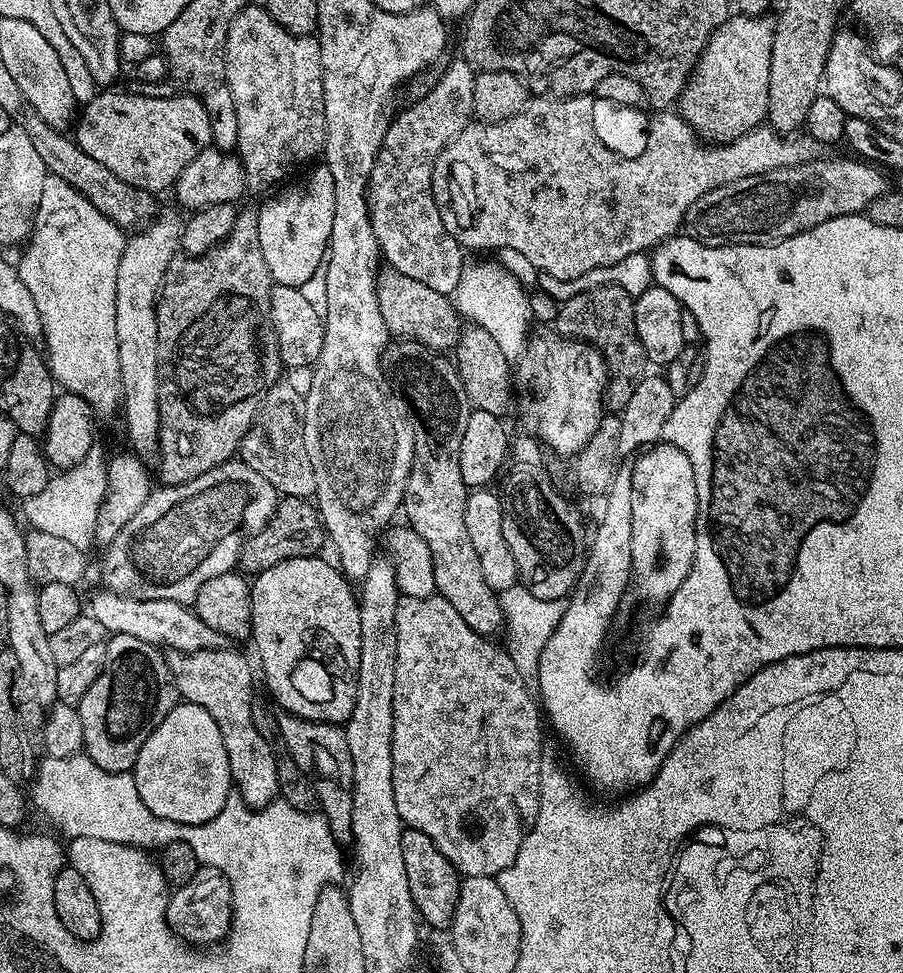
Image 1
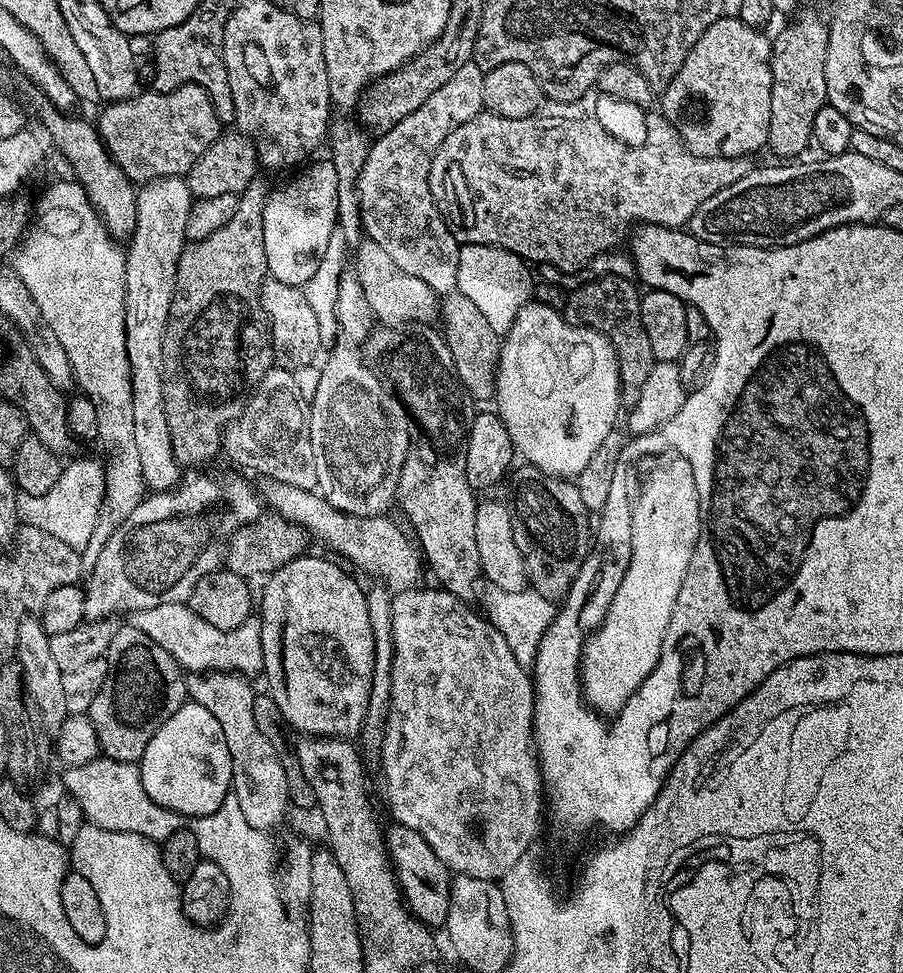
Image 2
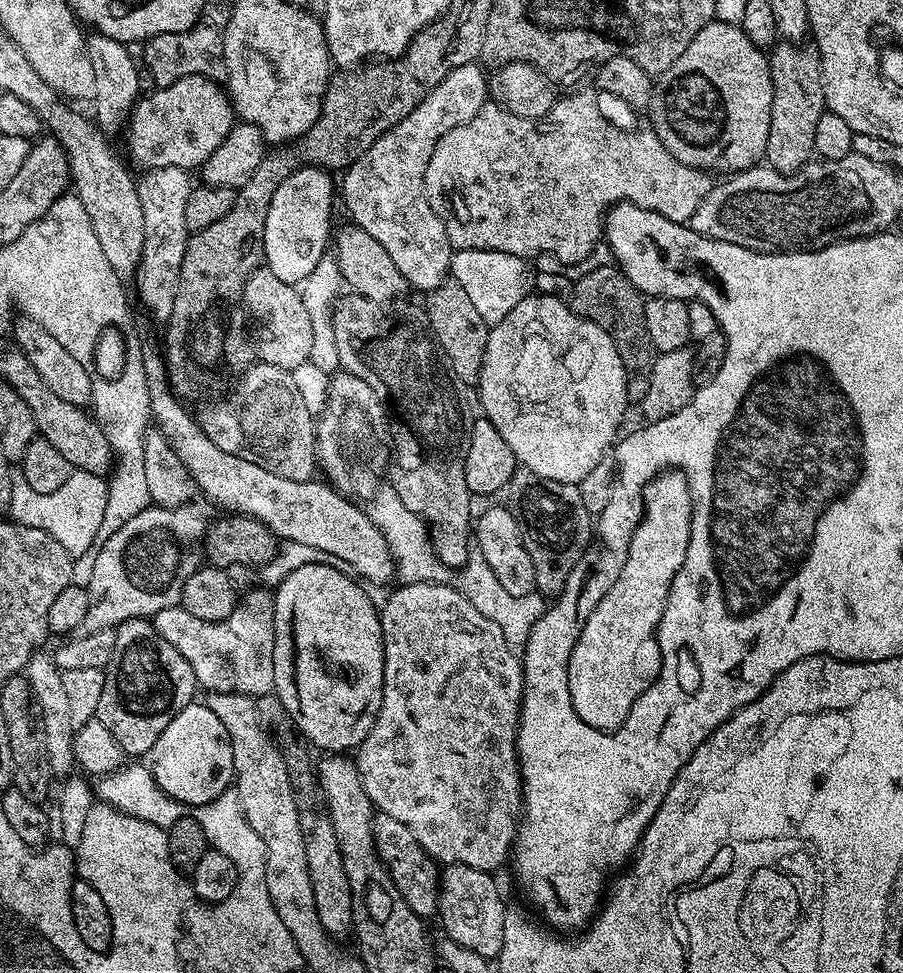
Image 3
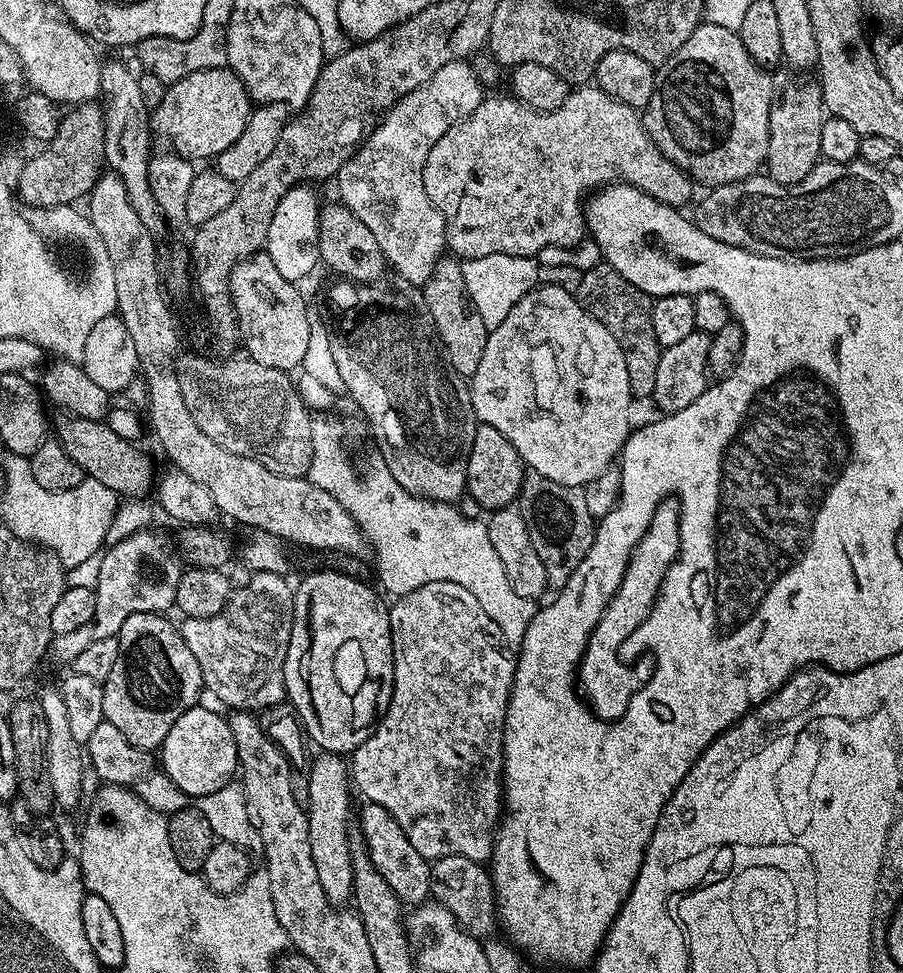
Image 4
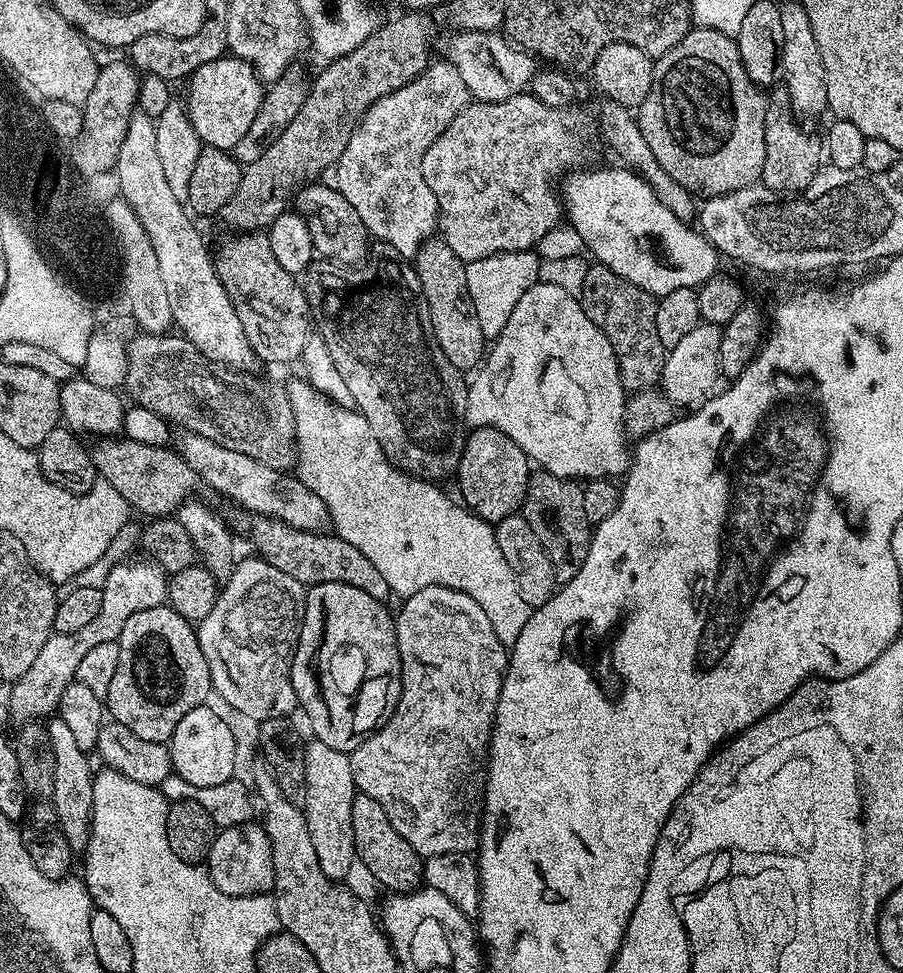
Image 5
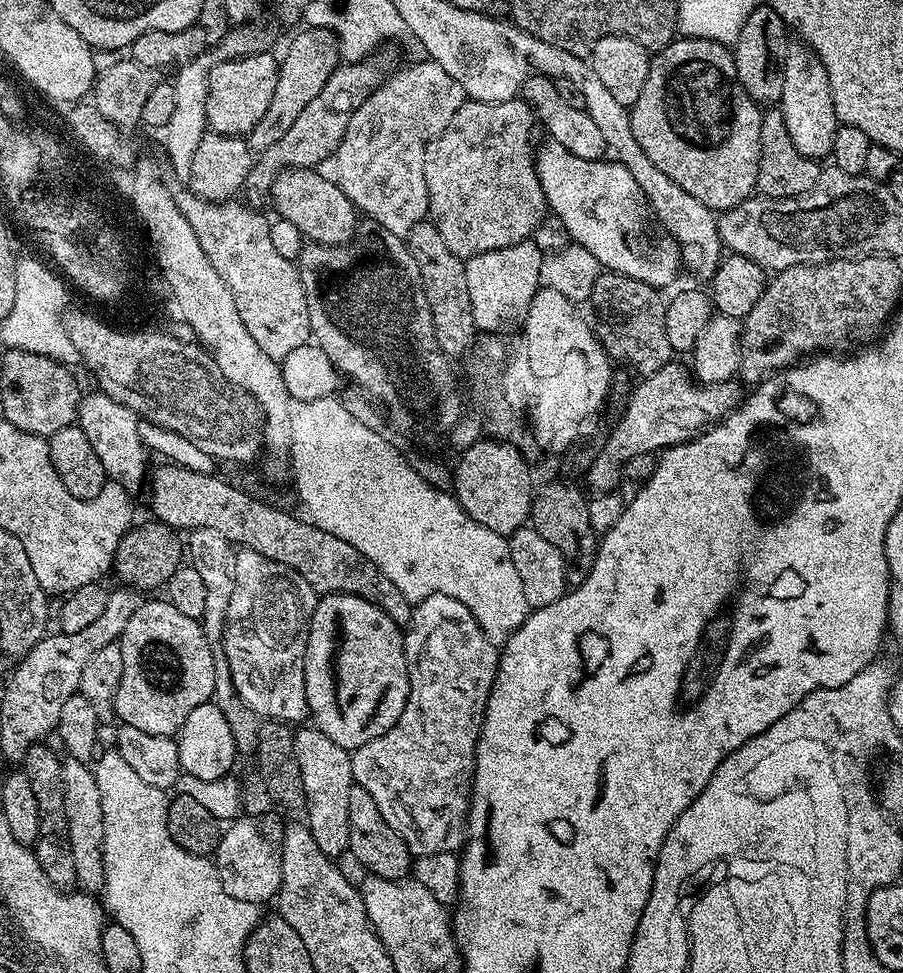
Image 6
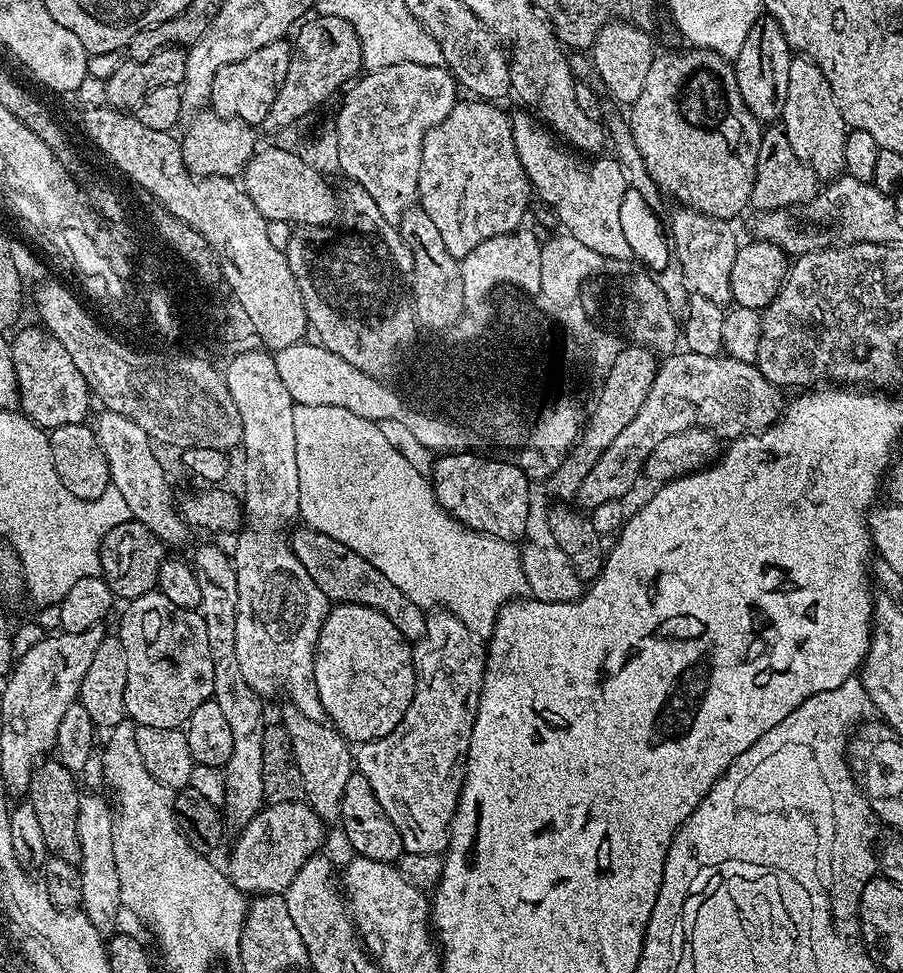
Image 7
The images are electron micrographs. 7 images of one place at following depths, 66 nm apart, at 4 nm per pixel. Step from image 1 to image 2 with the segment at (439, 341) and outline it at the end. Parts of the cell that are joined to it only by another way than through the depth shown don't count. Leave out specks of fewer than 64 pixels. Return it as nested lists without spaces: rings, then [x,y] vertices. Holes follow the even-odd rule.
[[[367,238],[359,241],[360,253],[356,256],[355,275],[362,282],[362,288],[366,294],[366,300],[370,302],[373,317],[377,321],[380,320],[388,328],[400,328],[403,324],[428,324],[424,326],[432,326],[437,323],[440,314],[441,297],[434,290],[430,290],[430,286],[426,286],[426,282],[421,282],[419,278],[414,278],[414,274],[406,274],[406,270],[402,270],[402,266],[397,266],[394,258],[390,258],[390,254],[386,254],[386,250],[382,250],[382,246],[378,246],[378,242]]]

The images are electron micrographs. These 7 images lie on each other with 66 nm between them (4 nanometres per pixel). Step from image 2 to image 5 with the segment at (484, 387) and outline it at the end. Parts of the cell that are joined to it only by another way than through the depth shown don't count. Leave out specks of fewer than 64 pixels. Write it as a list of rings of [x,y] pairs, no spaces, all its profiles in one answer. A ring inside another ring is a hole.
[[[442,238],[427,240],[417,250],[414,257],[414,267],[424,287],[426,302],[430,306],[430,322],[434,322],[434,334],[438,338],[438,346],[442,346],[442,354],[446,354],[446,358],[450,358],[450,366],[461,370],[467,370],[467,368],[472,370],[485,358],[486,337],[478,322],[478,314],[474,310],[474,302],[470,298],[470,290],[466,286],[465,263],[465,260],[458,258],[458,254],[454,254],[454,250],[450,250],[450,246]]]

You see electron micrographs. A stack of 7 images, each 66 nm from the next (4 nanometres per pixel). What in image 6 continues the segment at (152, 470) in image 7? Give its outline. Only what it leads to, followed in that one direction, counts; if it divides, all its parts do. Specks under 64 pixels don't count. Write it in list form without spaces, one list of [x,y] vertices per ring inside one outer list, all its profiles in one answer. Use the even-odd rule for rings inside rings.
[[[92,390],[92,393],[81,395],[77,406],[75,423],[86,434],[86,439],[94,446],[98,462],[102,462],[105,477],[123,486],[129,494],[136,494],[140,487],[145,487],[150,476],[150,453],[140,433],[140,417],[134,414],[122,402],[114,402],[106,393]]]

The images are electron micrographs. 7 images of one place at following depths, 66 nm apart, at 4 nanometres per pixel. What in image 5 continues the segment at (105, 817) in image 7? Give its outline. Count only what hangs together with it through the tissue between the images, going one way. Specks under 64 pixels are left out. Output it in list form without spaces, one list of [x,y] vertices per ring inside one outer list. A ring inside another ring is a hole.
[[[58,718],[47,721],[46,731],[52,740],[54,750],[54,778],[52,779],[52,794],[50,803],[56,807],[55,823],[60,833],[70,842],[73,850],[87,849],[90,830],[92,829],[92,807],[94,806],[94,786],[92,778],[94,773],[88,761],[89,753],[78,746],[77,740],[73,737],[66,722]]]

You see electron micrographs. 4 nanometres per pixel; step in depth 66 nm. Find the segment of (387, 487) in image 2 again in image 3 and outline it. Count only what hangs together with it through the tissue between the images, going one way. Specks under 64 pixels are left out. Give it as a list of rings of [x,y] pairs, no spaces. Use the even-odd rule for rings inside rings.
[[[340,370],[331,377],[328,386],[328,400],[324,411],[316,420],[316,454],[319,467],[325,472],[327,483],[341,496],[356,502],[368,502],[375,497],[381,487],[380,479],[385,479],[390,468],[390,420],[384,413],[385,401],[362,378]]]

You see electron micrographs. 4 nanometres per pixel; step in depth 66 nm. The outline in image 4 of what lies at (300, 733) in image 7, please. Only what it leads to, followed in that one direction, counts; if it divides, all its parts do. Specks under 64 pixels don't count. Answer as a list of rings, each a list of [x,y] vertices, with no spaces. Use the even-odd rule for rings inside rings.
[[[320,754],[320,757],[307,769],[308,794],[306,797],[306,811],[308,813],[308,833],[310,834],[310,858],[314,858],[314,870],[318,874],[318,882],[330,903],[344,906],[352,900],[352,887],[354,886],[354,868],[352,866],[352,851],[348,834],[348,811],[352,808],[350,791],[350,768],[345,757],[340,754]]]

